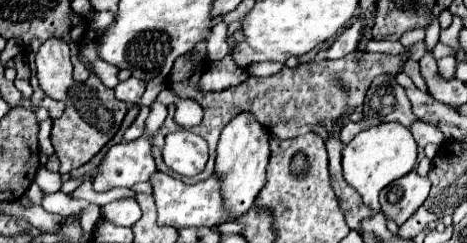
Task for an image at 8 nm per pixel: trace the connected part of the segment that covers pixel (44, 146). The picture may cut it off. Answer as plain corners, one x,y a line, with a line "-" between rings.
46,119
40,123
40,129
38,133
39,149
44,155
52,155
54,149
52,149
52,143
50,143
50,127
52,127
52,121

